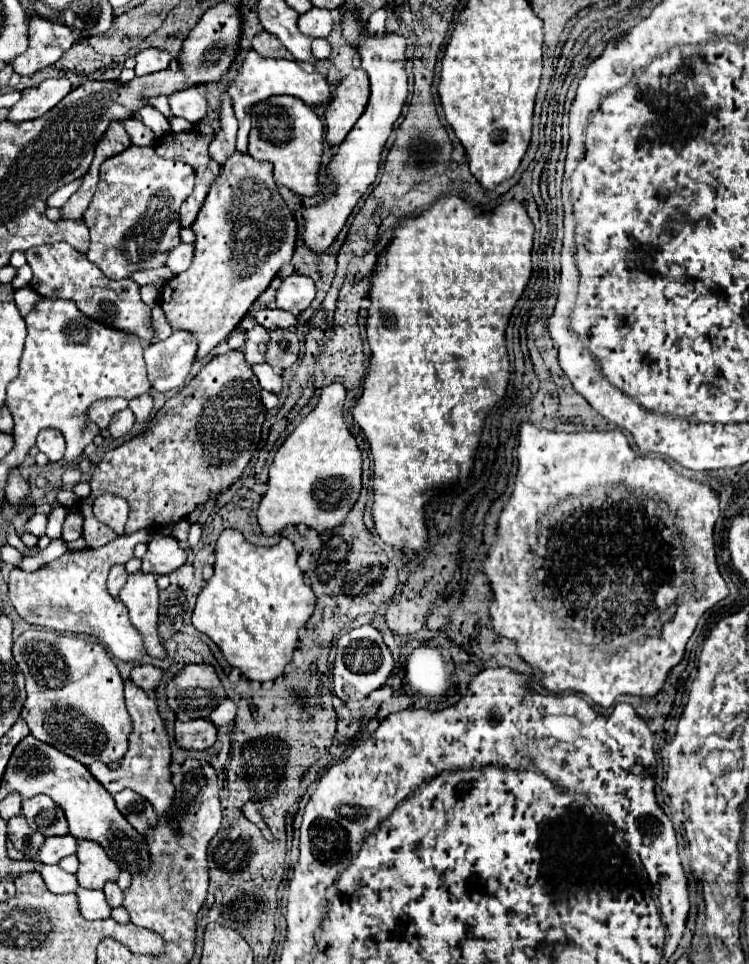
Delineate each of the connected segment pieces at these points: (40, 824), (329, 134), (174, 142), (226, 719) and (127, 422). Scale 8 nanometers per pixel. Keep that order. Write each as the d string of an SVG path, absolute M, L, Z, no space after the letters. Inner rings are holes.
M36 795L32 799L24 799L22 813L24 813L30 829L42 833L44 837L68 833L64 811L46 795Z
M352 69L338 83L332 93L332 101L326 105L326 141L330 147L336 147L344 141L348 131L356 125L360 113L364 113L370 97L368 75L364 69Z
M188 131L188 133L166 133L158 145L154 147L156 153L164 159L182 159L186 163L190 163L194 169L196 169L196 185L194 185L194 191L192 195L184 201L182 209L180 209L180 227L190 227L210 191L210 185L214 183L214 179L218 177L220 173L220 165L216 165L216 161L212 161L212 157L208 155L208 145L212 141L212 135L204 135L200 131Z
M224 699L224 701L208 715L208 719L210 719L216 727L220 727L220 725L228 725L228 723L234 719L234 715L236 715L236 705L234 705L230 699Z
M130 409L118 411L118 413L112 417L112 423L108 425L110 435L112 435L112 437L122 437L122 435L126 435L126 433L132 429L132 421L134 421L134 417L132 417L132 411L130 411Z

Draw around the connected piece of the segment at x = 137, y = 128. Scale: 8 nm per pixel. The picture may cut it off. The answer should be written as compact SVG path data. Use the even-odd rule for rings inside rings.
M128 119L124 121L126 125L126 133L130 135L130 141L132 145L138 145L138 147L152 147L156 143L156 135L152 129L148 129L142 121L136 121L136 119Z

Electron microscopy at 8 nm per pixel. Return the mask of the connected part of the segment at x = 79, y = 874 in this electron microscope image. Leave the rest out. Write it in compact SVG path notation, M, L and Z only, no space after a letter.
M80 839L76 857L80 861L76 871L76 879L80 887L102 889L106 881L116 881L118 867L96 841Z

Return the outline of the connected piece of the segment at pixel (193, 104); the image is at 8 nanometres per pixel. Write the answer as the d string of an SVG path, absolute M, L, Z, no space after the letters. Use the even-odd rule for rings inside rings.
M188 87L180 93L172 93L172 97L168 97L168 105L172 115L184 117L190 123L198 123L206 117L206 99L198 87Z

